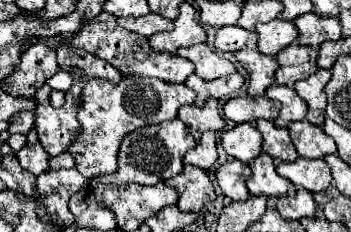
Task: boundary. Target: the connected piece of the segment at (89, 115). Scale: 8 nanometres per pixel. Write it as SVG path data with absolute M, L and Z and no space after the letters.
M139 74L125 76L119 84L111 84L101 78L91 78L81 92L81 108L77 120L81 124L77 138L69 144L67 152L75 158L75 168L87 178L115 172L119 140L127 132L139 126L159 124L177 118L177 110L185 104L193 104L195 92L185 84L171 84L157 78L145 78Z

